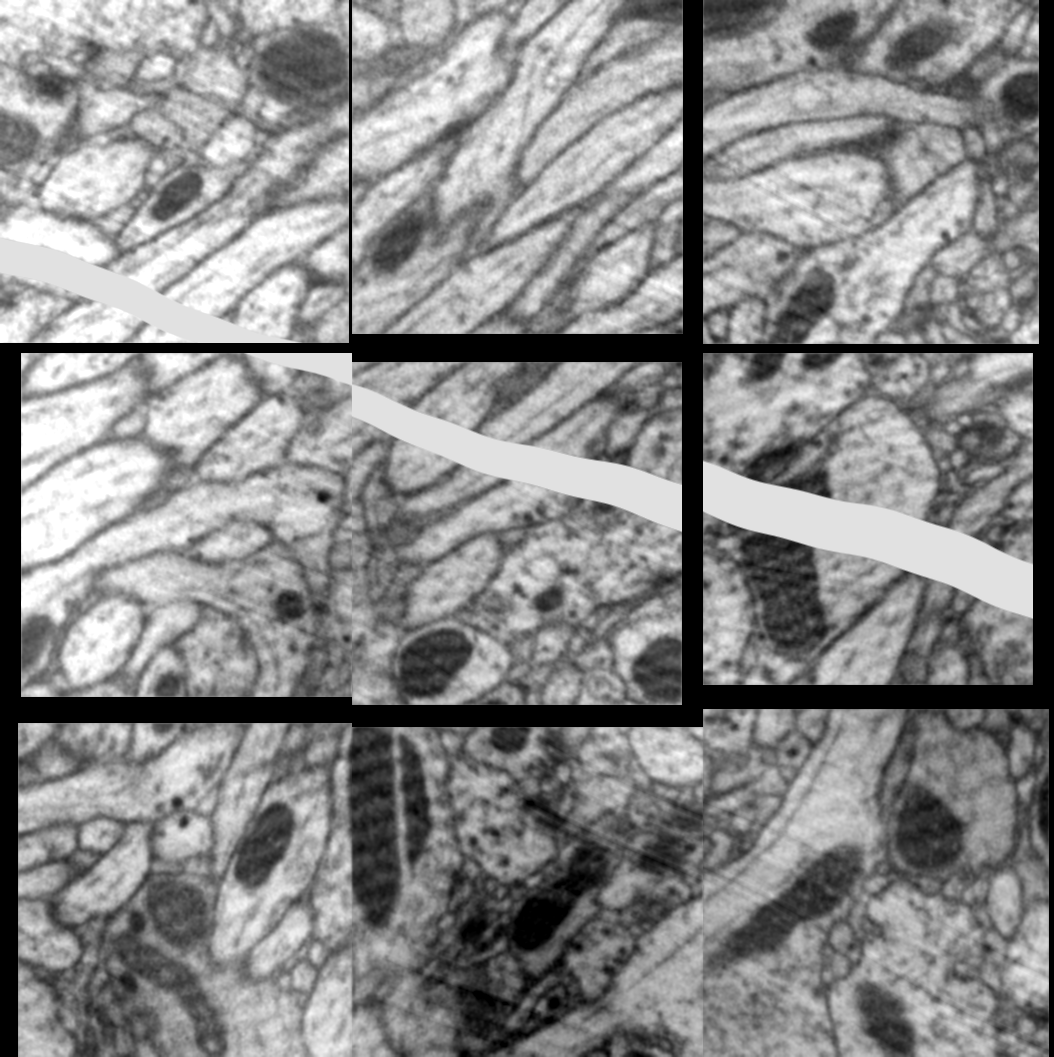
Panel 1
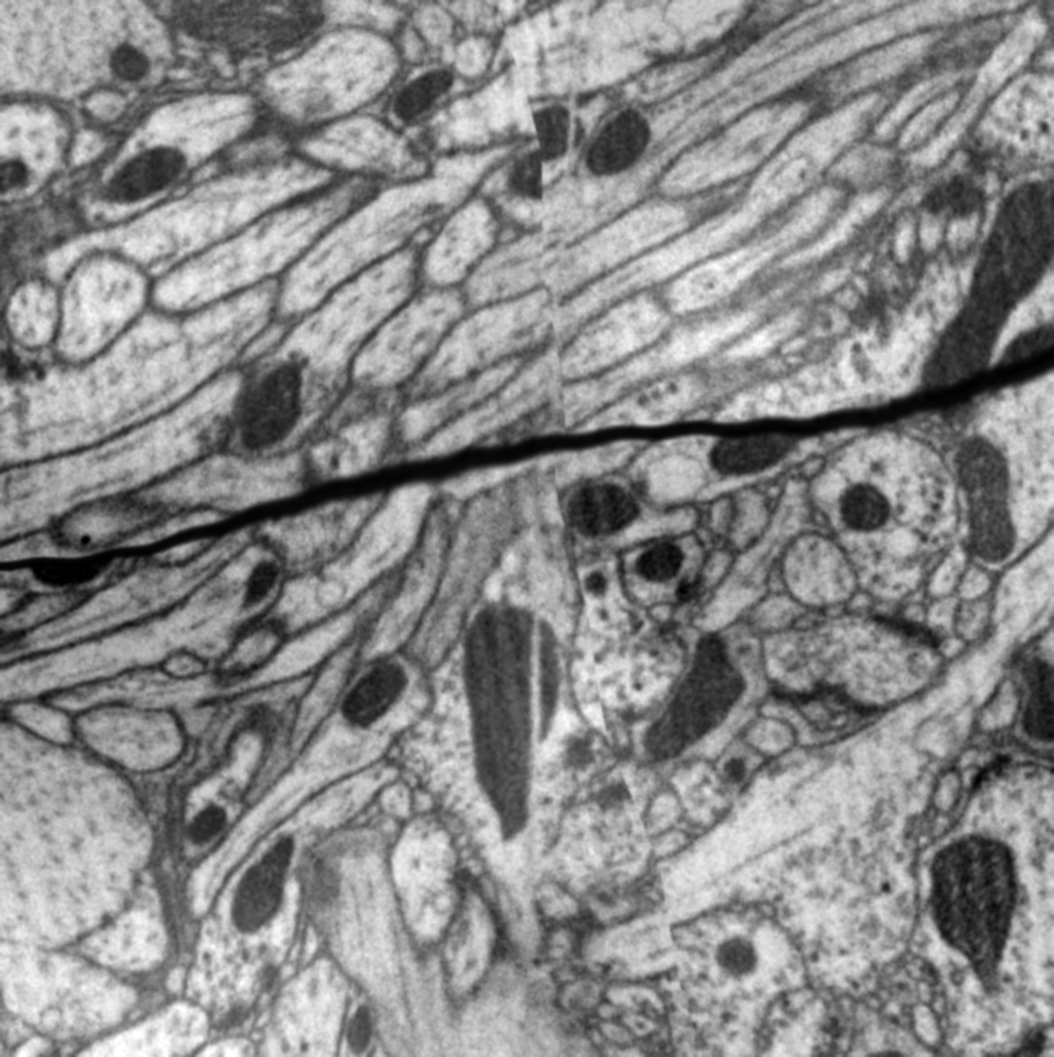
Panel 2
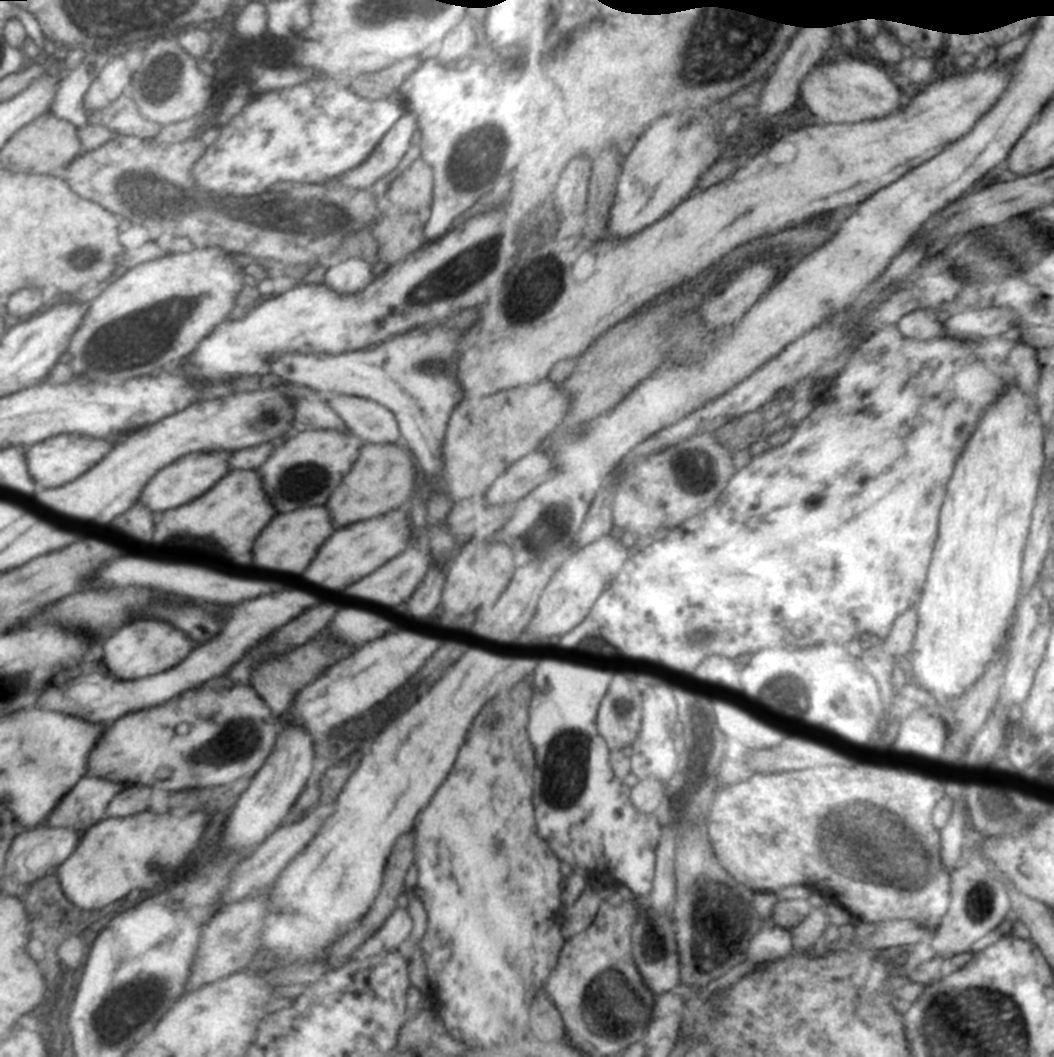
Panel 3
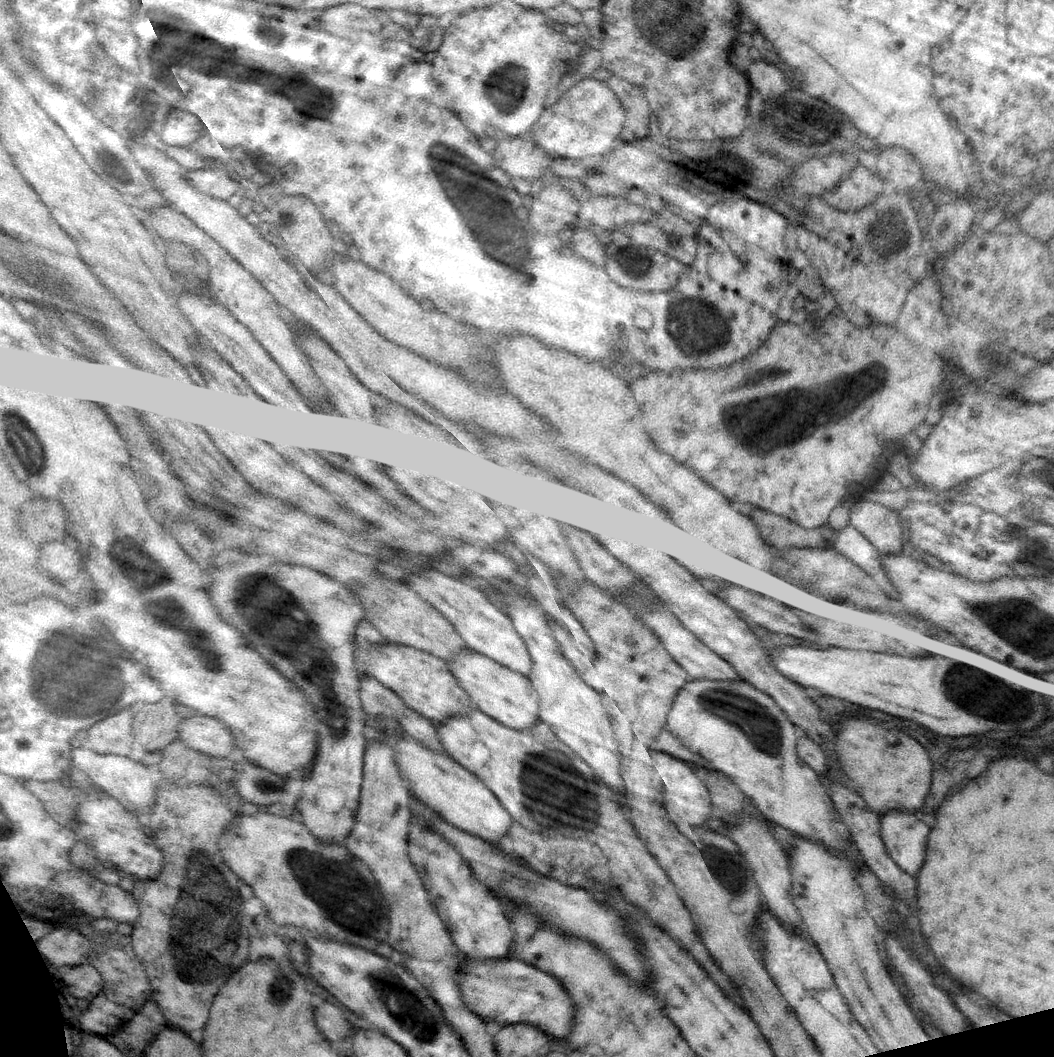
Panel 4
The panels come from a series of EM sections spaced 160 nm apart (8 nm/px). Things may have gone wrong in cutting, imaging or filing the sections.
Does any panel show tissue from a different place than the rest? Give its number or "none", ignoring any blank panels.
none

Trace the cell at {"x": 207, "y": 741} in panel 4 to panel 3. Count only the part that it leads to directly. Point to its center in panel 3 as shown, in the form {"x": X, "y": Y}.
{"x": 352, "y": 276}

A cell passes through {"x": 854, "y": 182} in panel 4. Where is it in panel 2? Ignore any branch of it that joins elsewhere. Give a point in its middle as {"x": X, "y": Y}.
{"x": 667, "y": 811}

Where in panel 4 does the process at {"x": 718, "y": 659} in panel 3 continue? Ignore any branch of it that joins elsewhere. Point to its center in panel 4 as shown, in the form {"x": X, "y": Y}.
{"x": 520, "y": 155}

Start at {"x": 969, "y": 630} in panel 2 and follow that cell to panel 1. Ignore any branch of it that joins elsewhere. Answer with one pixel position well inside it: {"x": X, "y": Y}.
{"x": 812, "y": 721}

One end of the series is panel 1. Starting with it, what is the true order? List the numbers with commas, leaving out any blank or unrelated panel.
1, 2, 4, 3

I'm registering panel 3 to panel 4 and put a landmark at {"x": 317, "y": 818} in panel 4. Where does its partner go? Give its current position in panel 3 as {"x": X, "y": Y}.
{"x": 235, "y": 324}

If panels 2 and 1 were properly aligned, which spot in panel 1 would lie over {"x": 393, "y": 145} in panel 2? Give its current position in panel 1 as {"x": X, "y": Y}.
{"x": 142, "y": 256}

